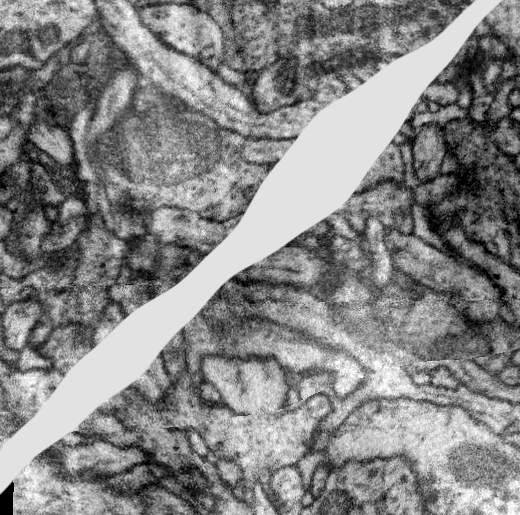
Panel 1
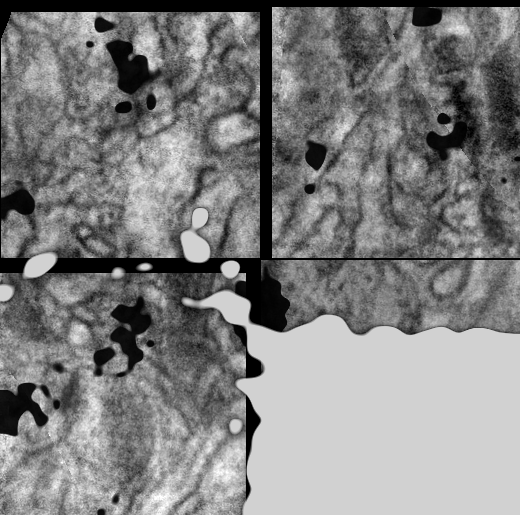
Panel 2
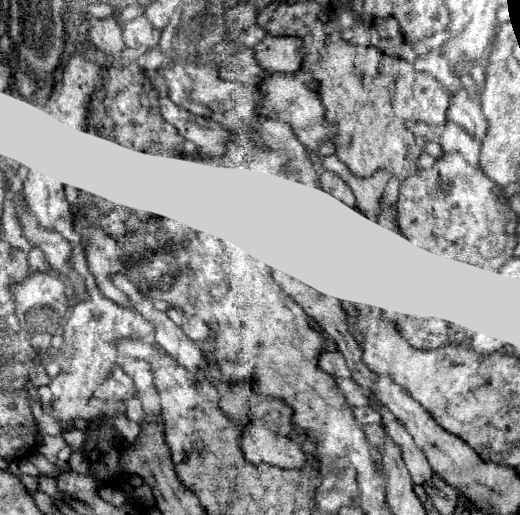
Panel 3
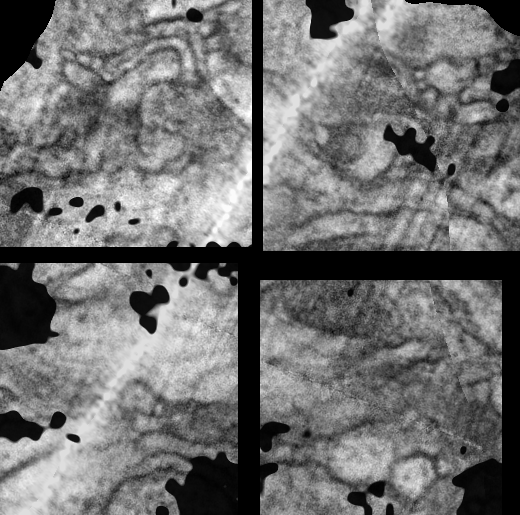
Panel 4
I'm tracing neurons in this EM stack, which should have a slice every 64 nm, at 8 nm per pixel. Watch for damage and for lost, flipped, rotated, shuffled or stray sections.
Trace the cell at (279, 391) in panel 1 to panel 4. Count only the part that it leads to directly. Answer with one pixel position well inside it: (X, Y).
(363, 452)

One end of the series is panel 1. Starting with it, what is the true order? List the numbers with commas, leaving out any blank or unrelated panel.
1, 2, 3, 4

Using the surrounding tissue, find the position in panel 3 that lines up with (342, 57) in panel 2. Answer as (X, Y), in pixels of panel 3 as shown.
(174, 285)

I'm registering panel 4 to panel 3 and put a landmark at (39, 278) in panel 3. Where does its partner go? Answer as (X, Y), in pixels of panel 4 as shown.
(381, 166)

